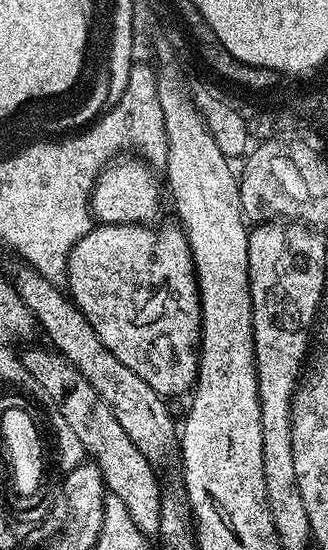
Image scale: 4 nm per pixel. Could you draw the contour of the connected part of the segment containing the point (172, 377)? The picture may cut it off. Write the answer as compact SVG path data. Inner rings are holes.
M176 222L173 223L165 223L162 227L143 223L94 225L83 237L79 237L75 249L71 249L65 270L65 279L67 284L69 283L67 294L73 304L83 313L83 317L87 317L99 341L103 341L103 345L107 345L107 349L111 349L111 353L115 353L115 357L119 357L119 361L123 361L123 365L131 369L131 373L139 373L139 377L143 377L143 381L147 381L147 385L151 385L151 389L155 389L155 393L163 397L181 395L184 391L185 394L192 392L197 382L197 357L201 345L201 292L197 290L197 271L193 268L193 254L184 230Z

